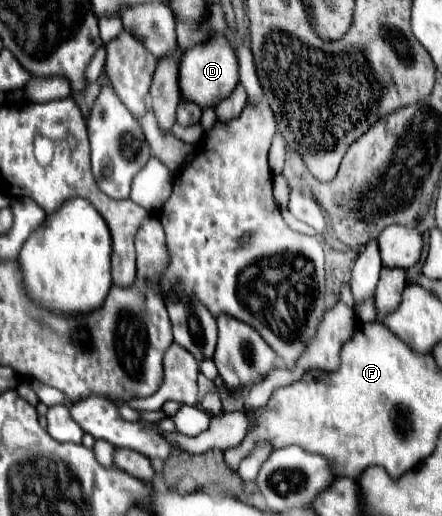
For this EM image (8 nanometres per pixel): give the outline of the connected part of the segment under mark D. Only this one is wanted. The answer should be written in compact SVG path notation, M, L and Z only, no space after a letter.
M212 38L206 44L194 46L192 50L182 54L180 60L180 72L178 72L178 84L180 84L180 96L188 102L198 104L204 108L214 108L220 100L224 100L230 90L238 84L238 60L234 56L234 50L226 38Z

